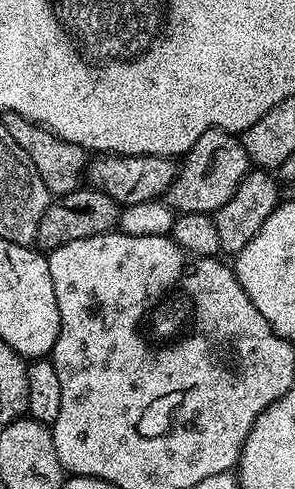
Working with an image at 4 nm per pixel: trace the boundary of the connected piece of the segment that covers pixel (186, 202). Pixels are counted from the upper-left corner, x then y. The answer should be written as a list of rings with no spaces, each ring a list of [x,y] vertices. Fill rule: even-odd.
[[[211,129],[202,134],[198,143],[194,143],[188,153],[183,154],[174,183],[167,191],[166,200],[177,214],[215,214],[216,210],[232,198],[234,191],[238,191],[249,171],[250,162],[244,150],[243,140],[224,129]]]

